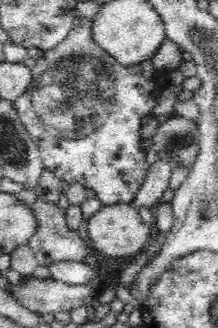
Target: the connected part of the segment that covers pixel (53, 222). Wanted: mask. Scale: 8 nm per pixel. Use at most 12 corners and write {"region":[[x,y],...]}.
{"region":[[37,199],[28,246],[41,266],[85,261],[88,244],[65,210]]}

